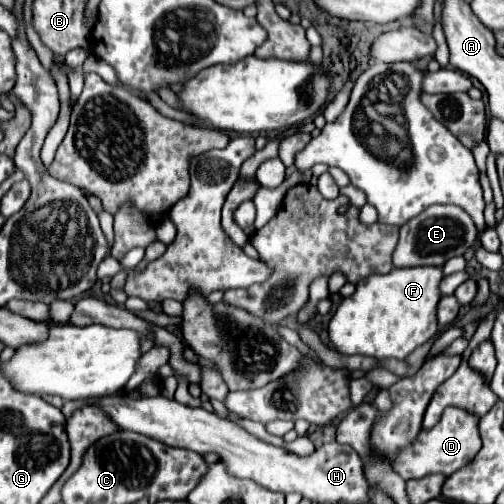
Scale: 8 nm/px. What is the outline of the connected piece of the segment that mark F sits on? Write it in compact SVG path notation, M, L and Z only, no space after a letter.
M393 268L389 274L373 274L357 284L355 294L343 298L329 322L329 338L335 350L343 356L365 354L383 362L387 358L405 360L415 348L425 344L437 334L435 308L441 298L439 282L443 278L441 268Z

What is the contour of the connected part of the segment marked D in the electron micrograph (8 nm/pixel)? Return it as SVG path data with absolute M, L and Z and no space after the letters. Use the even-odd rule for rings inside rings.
M447 408L447 412L443 412L441 420L437 422L437 426L433 426L429 432L421 430L417 440L399 452L399 458L393 466L395 472L403 480L423 478L429 474L451 476L453 472L463 468L465 464L469 464L475 458L475 454L479 452L481 438L479 438L477 424L479 424L479 418L471 416L469 412L463 412L459 408Z

